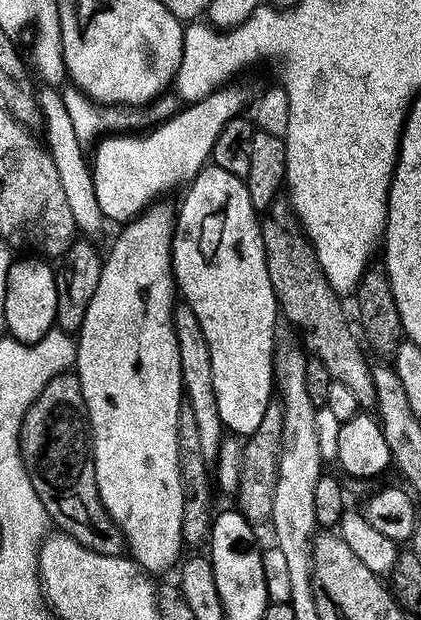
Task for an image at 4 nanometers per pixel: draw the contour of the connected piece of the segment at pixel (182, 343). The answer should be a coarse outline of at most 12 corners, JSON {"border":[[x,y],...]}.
{"border":[[174,307],[186,402],[200,450],[215,459],[225,428],[212,390],[211,352],[199,319]]}

